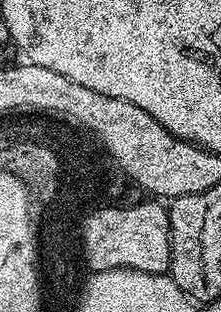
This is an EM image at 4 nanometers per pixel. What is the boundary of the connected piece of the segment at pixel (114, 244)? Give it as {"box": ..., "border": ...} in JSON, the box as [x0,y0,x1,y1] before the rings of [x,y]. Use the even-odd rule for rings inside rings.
{"box":[86,199,170,276],"border":[[[148,199],[145,207],[130,211],[98,212],[86,224],[87,252],[91,273],[131,268],[157,276],[170,270],[170,214],[165,203]]]}

